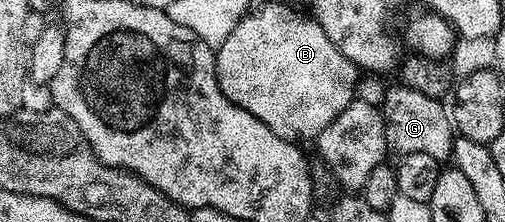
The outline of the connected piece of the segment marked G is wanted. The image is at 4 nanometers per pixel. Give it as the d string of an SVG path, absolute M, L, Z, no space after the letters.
M394 83L379 101L379 108L385 124L385 143L390 154L397 153L406 157L412 153L423 155L452 154L455 130L448 108L431 95L423 95L423 91L411 91L411 87Z

